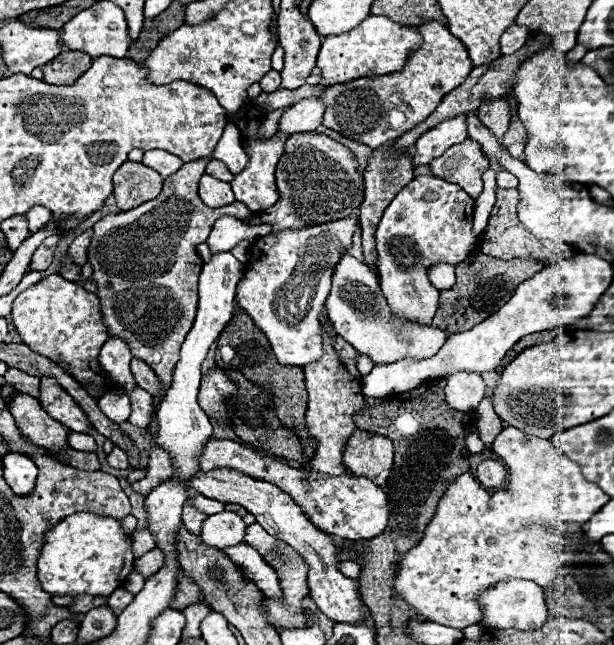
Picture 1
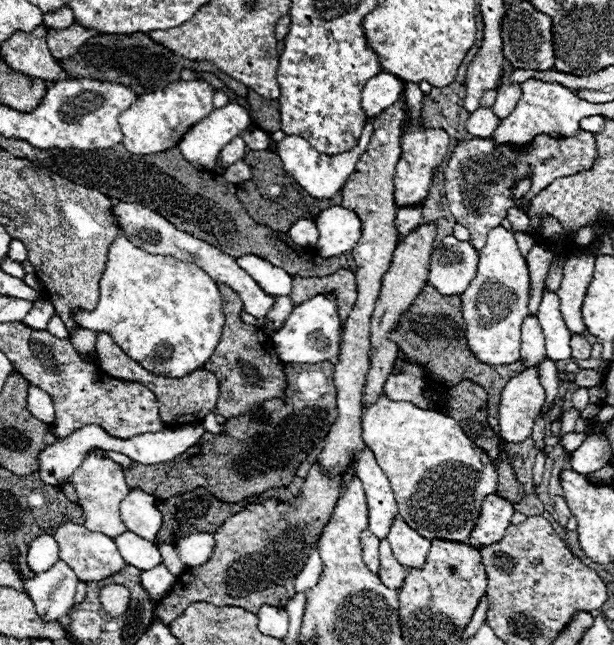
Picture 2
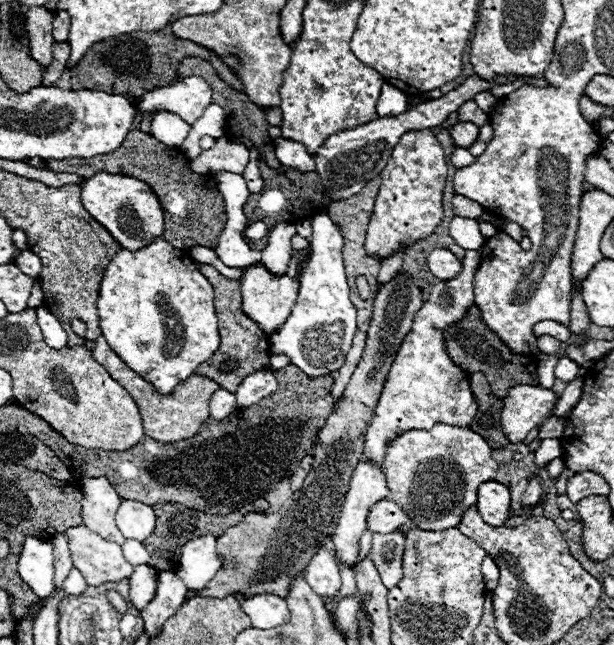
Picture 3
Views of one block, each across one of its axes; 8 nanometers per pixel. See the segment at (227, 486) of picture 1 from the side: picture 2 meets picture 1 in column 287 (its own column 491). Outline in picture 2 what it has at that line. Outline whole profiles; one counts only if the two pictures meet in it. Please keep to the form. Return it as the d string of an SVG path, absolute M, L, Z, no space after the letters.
M488 494L486 500L482 502L482 510L480 510L480 518L468 538L470 544L474 544L476 548L482 548L486 544L498 542L502 540L502 536L506 534L506 528L512 524L512 514L514 514L514 506L504 500L502 496Z

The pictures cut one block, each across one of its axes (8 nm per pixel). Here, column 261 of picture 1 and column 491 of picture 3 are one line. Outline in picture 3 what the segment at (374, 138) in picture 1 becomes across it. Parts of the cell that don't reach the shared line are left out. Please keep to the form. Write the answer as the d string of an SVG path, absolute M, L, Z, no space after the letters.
M480 92L480 94L476 94L472 100L476 100L478 106L480 106L486 114L490 114L492 108L494 108L494 104L496 104L496 98L494 98L490 92Z

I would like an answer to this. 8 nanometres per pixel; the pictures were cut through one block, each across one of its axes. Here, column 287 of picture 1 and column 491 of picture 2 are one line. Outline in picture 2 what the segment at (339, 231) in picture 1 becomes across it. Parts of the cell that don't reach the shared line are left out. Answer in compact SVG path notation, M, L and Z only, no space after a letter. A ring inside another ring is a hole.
M502 226L494 228L488 234L486 246L480 250L478 272L472 284L462 294L462 312L468 324L466 338L470 350L482 360L490 364L510 364L520 360L520 346L522 346L522 322L530 314L528 300L530 300L530 272L528 264L516 246L514 234ZM508 254L508 256L498 256ZM514 254L514 256L510 256ZM496 256L496 258L494 258ZM488 280L494 280L488 284ZM476 282L476 288L474 288ZM490 286L490 288L488 288Z

